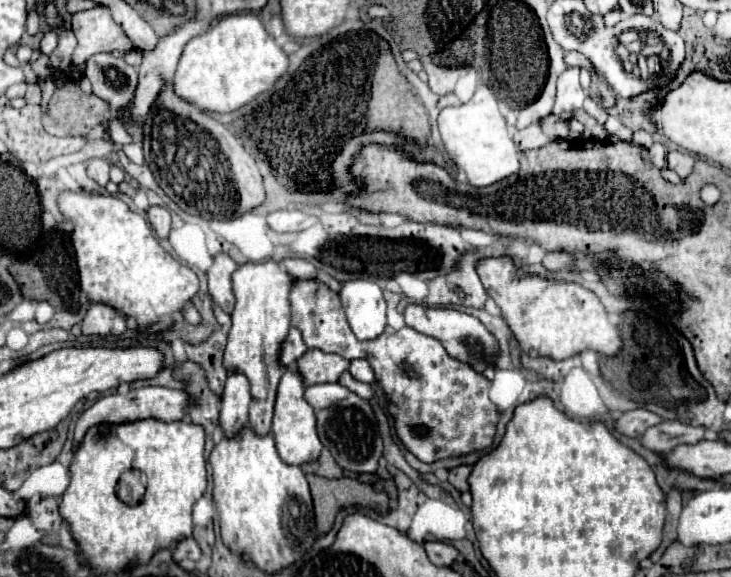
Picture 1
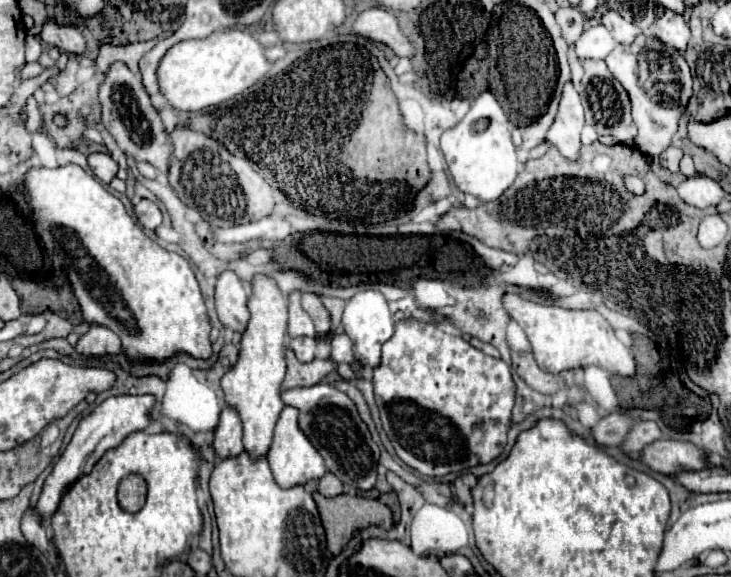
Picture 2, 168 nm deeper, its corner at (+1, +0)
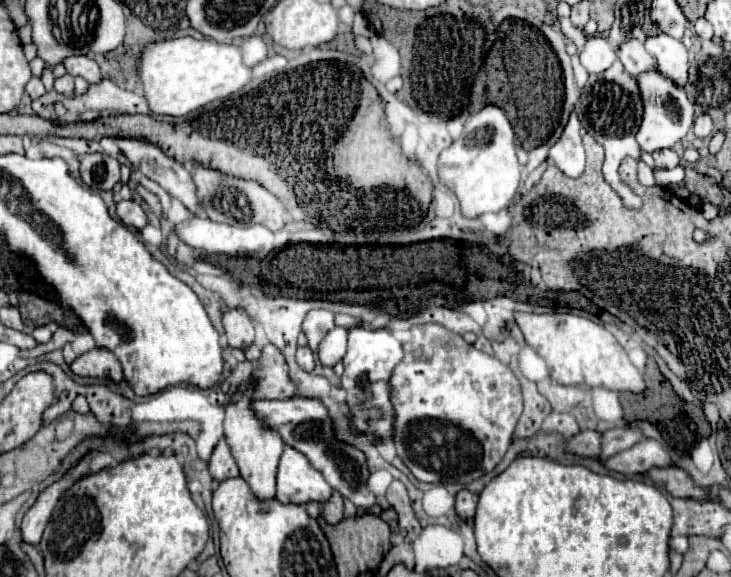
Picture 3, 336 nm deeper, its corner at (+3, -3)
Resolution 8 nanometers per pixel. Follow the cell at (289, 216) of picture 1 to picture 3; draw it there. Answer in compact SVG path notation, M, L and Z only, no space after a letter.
M208 217L206 219L194 219L190 225L178 225L176 227L178 237L188 243L190 247L204 251L204 253L224 253L224 255L250 255L256 259L266 257L272 249L276 249L278 243L278 235L272 233L268 227L264 225L250 225L250 227L232 227L232 225L224 225L224 223L214 223Z

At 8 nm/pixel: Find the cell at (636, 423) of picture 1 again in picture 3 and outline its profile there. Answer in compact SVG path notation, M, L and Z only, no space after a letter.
M580 431L578 435L574 435L568 445L566 451L576 453L576 455L584 455L584 457L598 457L602 451L602 433L598 431Z

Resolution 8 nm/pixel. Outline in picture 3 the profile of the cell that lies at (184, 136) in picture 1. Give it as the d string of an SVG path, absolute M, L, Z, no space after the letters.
M192 163L192 179L196 183L196 195L198 195L200 207L204 209L208 219L216 223L228 223L228 225L262 223L272 231L282 229L286 223L288 215L286 215L284 205L256 181L230 177L218 169L204 167L202 163Z

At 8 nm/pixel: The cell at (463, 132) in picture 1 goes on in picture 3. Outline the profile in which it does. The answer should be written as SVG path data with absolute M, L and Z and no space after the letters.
M486 105L470 115L462 137L442 151L438 175L456 193L466 217L478 217L488 211L496 213L508 207L520 183L520 163L516 159L512 125L500 107Z

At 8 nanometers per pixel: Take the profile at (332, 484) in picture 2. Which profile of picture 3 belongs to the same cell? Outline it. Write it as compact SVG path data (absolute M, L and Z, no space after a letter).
M334 491L332 493L332 497L328 499L328 501L324 501L322 503L322 517L330 523L330 525L334 525L334 523L338 523L342 517L344 517L344 505L342 505L342 495L338 493L338 491Z

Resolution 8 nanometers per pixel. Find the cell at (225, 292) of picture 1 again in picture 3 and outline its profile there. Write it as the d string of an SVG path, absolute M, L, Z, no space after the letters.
M224 307L222 325L228 337L228 345L236 349L246 349L254 341L252 319L242 307Z

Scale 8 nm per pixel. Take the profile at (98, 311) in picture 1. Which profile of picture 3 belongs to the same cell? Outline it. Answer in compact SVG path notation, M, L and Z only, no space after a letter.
M94 347L76 357L70 369L82 377L108 377L112 381L122 381L120 361L112 351L102 347Z

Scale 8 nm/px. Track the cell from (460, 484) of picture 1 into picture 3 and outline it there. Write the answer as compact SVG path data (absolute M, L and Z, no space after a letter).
M468 489L458 491L458 495L456 495L456 513L462 519L472 519L474 513L476 513L476 495L470 493Z

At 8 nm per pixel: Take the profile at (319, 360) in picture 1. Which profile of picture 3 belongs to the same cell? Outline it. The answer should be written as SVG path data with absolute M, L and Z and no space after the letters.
M266 345L262 349L262 357L254 363L256 383L260 389L256 391L256 399L288 399L296 393L298 385L288 375L288 363L282 351L274 345Z

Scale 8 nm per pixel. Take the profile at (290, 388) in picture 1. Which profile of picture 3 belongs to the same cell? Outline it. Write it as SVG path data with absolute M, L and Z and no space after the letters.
M284 445L284 453L278 465L276 499L282 503L308 503L326 501L332 495L332 487L324 475L312 467L310 459L290 445Z

